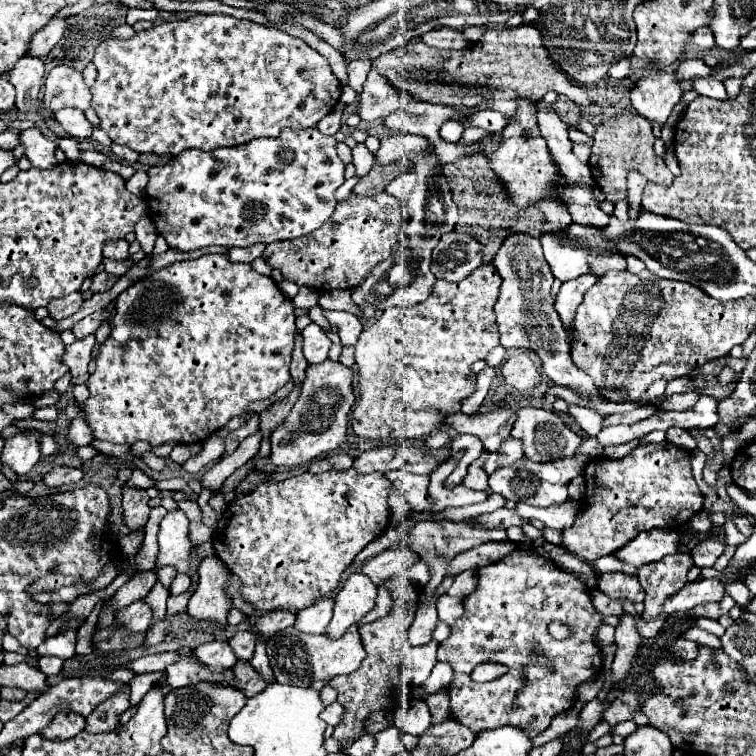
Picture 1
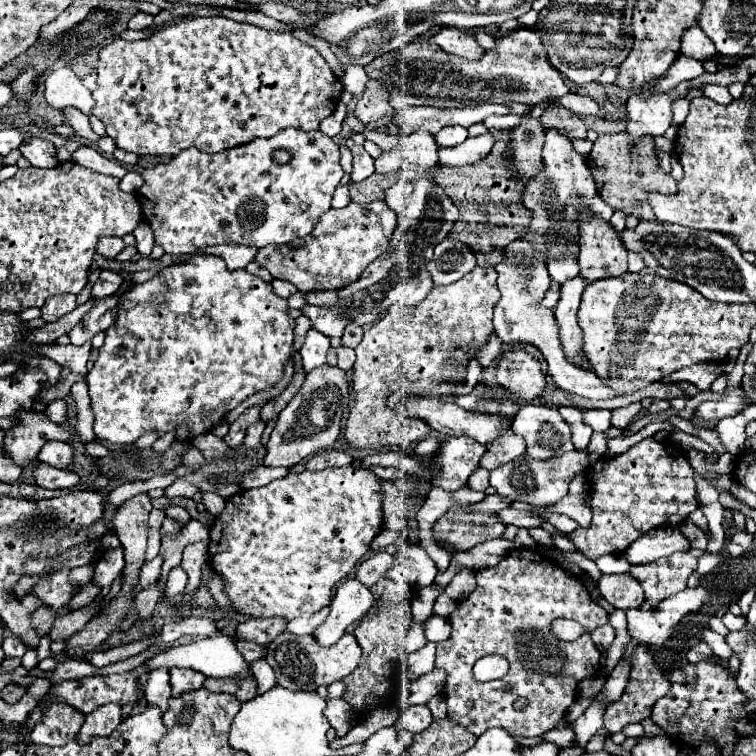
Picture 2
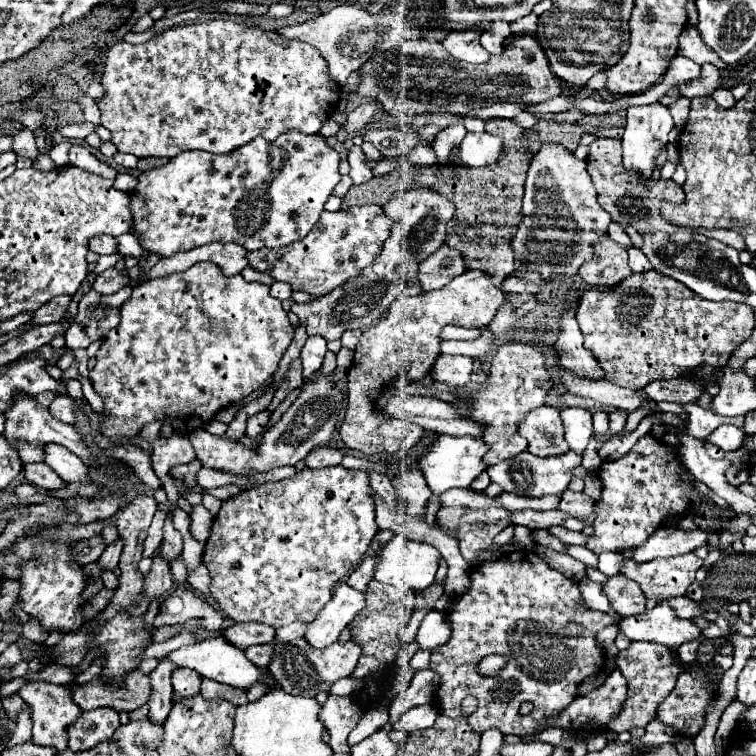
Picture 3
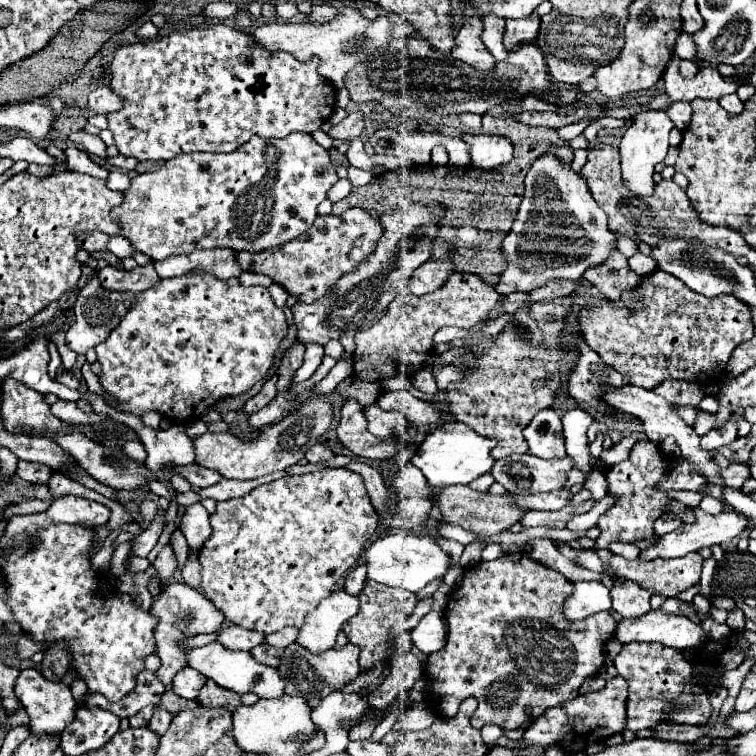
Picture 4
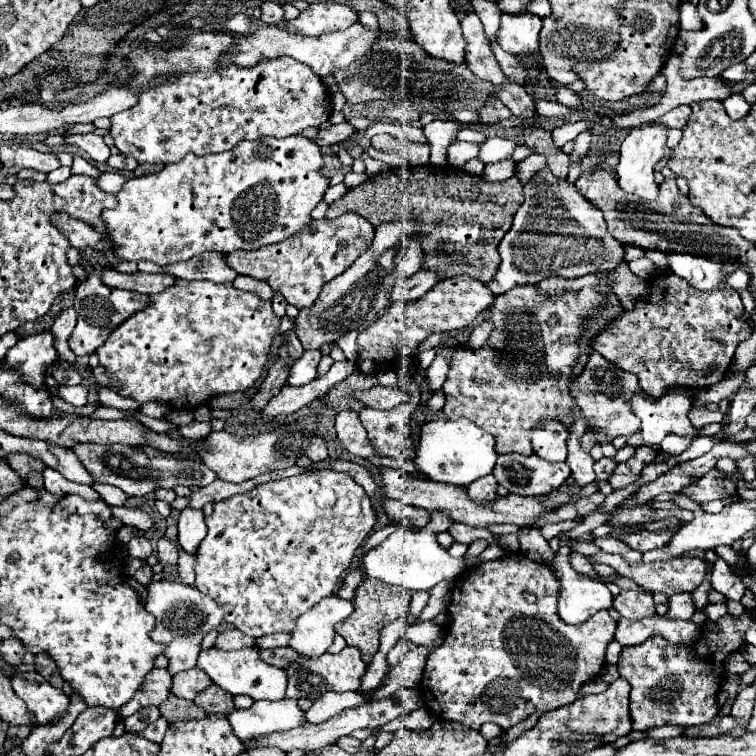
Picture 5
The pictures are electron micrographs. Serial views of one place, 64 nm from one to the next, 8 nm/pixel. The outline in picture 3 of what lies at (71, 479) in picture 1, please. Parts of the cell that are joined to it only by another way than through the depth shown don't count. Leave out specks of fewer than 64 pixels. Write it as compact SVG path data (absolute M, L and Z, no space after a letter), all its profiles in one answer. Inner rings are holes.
M40 462L40 464L26 464L24 470L26 470L26 480L30 484L40 486L40 488L58 490L58 488L66 486L66 482L48 464L44 464L44 462Z

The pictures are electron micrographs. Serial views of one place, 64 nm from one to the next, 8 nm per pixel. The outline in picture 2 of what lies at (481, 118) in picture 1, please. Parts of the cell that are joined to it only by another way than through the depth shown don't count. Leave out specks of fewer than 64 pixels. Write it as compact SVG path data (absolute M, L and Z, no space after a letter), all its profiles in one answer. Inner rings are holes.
M508 114L505 116L492 115L483 120L483 124L488 129L508 129L517 126L522 122L522 117L519 115Z

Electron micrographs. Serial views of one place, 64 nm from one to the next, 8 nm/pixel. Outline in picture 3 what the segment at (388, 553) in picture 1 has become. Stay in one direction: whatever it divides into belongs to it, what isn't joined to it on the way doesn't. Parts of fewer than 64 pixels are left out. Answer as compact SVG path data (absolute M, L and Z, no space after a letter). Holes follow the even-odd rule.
M368 556L360 562L360 566L350 574L348 584L352 584L354 588L366 590L368 584L372 582L372 568L376 568L376 556Z

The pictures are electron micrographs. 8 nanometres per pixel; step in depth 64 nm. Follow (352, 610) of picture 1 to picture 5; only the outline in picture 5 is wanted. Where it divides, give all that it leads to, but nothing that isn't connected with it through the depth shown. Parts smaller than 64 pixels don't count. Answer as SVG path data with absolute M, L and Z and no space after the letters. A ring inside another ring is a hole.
M336 594L320 600L314 608L296 620L296 628L292 630L292 640L288 646L312 658L324 654L334 642L334 626L346 620L352 610L352 600L344 600Z

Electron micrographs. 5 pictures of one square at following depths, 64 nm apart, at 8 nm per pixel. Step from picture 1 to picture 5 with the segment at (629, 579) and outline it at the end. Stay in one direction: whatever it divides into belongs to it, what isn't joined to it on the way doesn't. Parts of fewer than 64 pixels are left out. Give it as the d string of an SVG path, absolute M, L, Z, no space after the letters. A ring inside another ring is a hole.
M622 590L618 596L614 596L614 608L620 616L632 620L640 620L656 612L652 596L644 590Z

